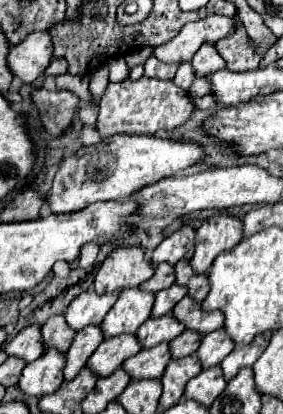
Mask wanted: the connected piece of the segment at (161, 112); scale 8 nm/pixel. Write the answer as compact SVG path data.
M142 76L140 80L124 80L124 82L110 82L104 96L100 98L100 114L98 114L98 132L102 138L112 134L164 134L178 126L182 126L192 110L194 104L188 98L186 90L176 86L172 80L158 80Z

